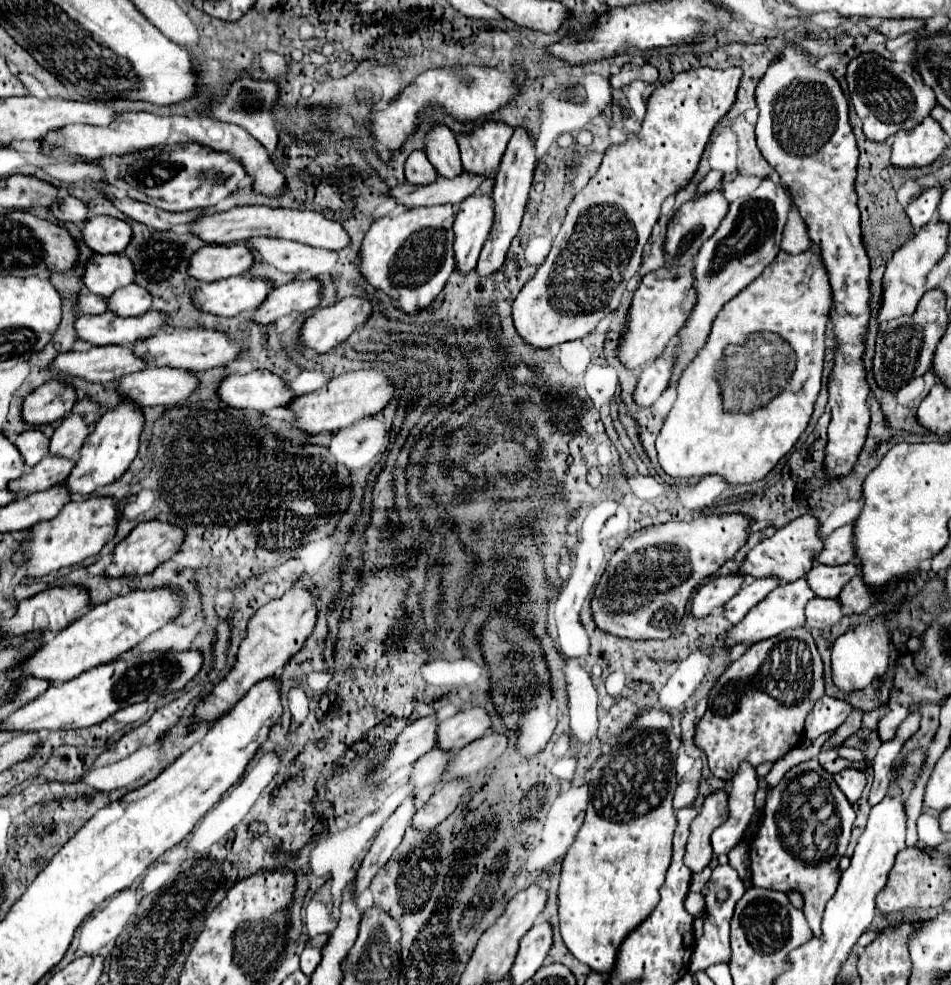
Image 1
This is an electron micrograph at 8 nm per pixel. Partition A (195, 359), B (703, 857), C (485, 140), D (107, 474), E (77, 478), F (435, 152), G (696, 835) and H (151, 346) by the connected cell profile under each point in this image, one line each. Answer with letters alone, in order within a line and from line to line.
A H
B G
C
D E
F

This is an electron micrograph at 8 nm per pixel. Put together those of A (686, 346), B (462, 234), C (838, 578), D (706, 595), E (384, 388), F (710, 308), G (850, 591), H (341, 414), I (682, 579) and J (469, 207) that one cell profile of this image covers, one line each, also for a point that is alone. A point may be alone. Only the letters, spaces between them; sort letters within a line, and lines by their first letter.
A F
B J
C
D
E H
G
I

